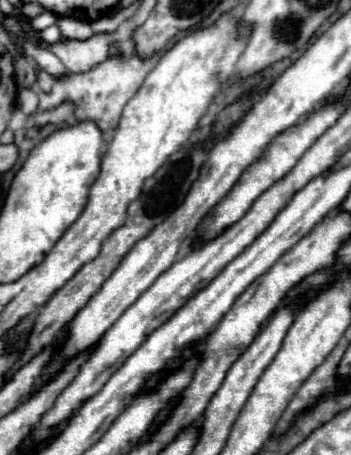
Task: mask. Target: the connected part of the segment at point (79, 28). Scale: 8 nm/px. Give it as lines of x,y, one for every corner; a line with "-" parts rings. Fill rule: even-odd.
62,17
58,21
58,27
60,27
64,37
76,39
76,41
86,41
94,35
92,27
86,21
80,21
80,19
74,19
74,17

